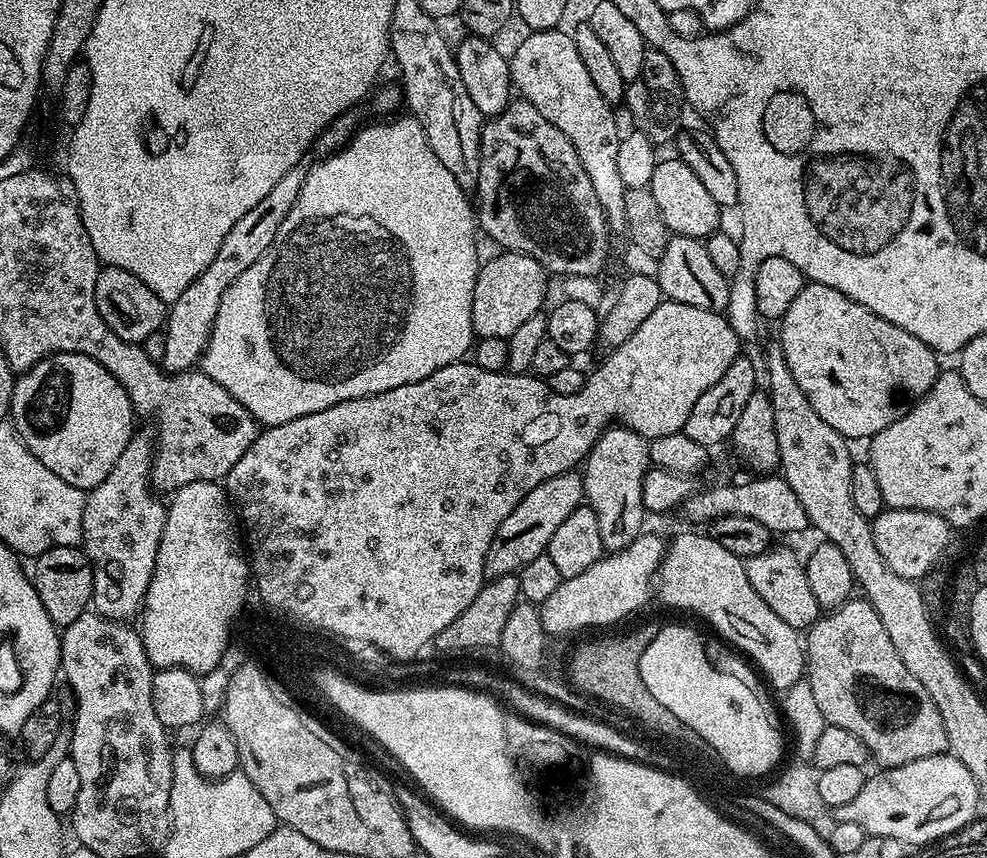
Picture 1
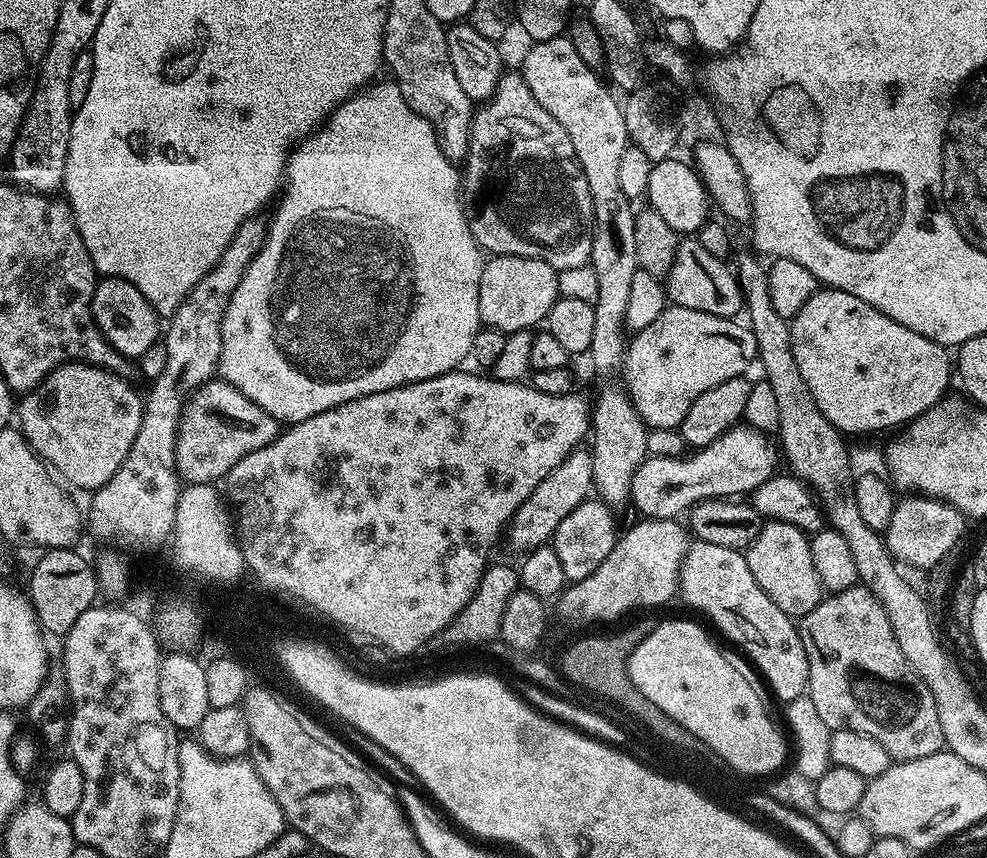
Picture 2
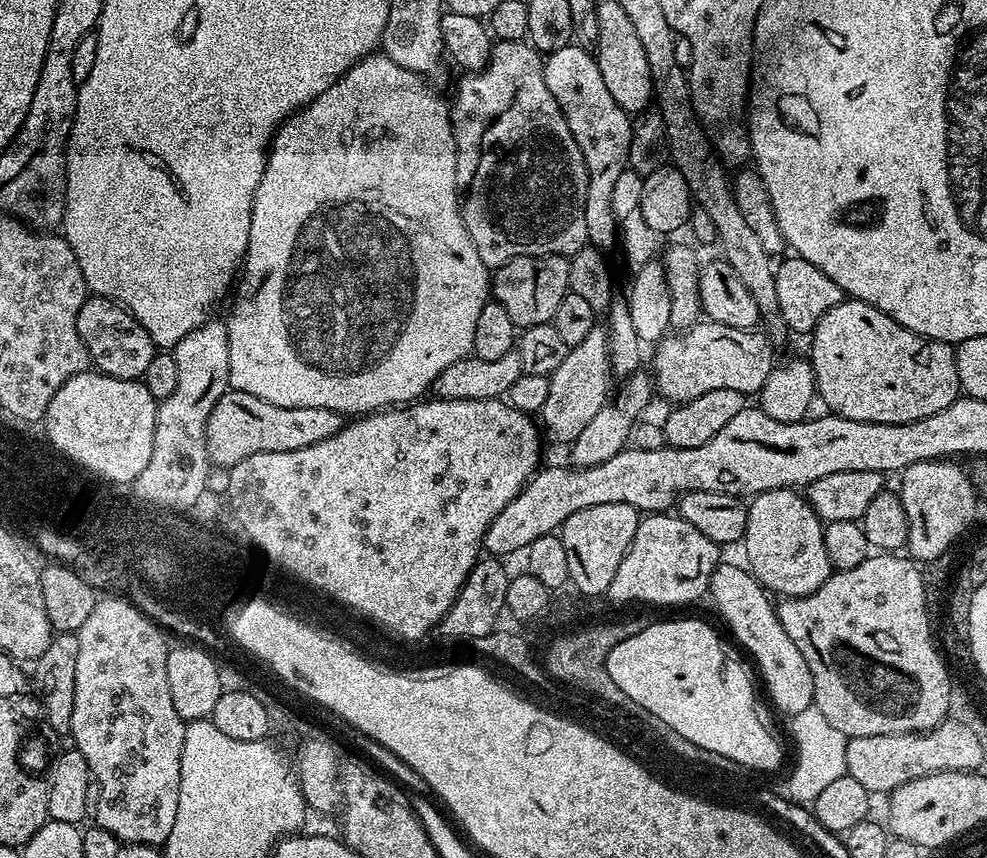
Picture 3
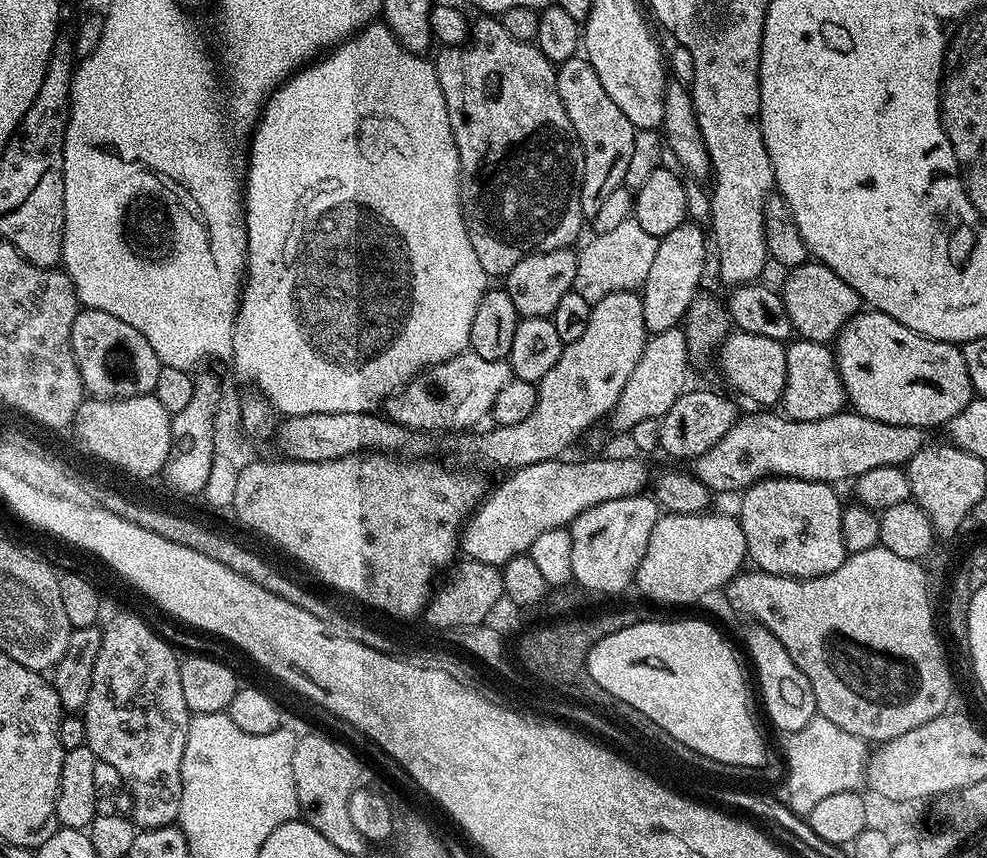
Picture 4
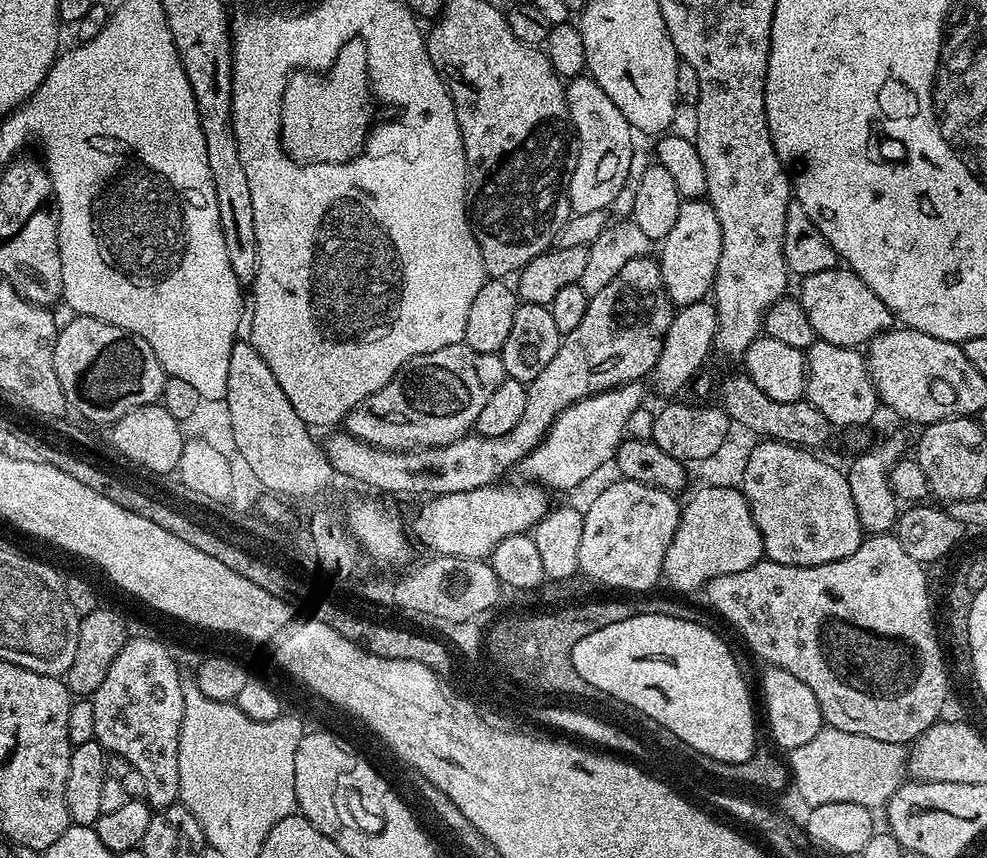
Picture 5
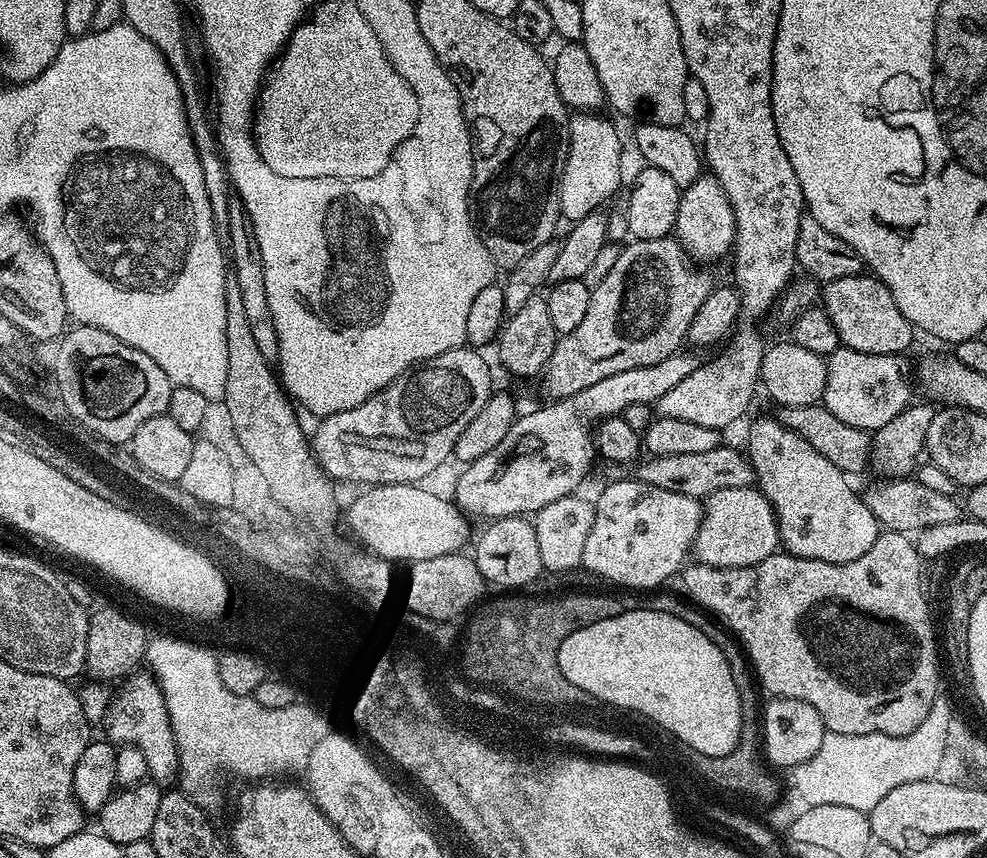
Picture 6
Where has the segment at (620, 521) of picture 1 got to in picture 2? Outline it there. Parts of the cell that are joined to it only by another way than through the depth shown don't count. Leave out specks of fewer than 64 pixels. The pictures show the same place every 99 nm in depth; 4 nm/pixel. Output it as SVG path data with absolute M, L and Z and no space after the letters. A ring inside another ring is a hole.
M623 387L620 388L604 388L600 393L596 396L596 404L594 400L594 407L590 412L590 441L592 440L592 444L590 443L590 451L592 453L592 461L594 462L594 478L592 479L592 483L594 485L594 492L599 499L603 500L605 504L609 506L617 506L616 504L620 504L623 500L627 501L632 494L632 479L634 478L634 474L638 470L638 466L644 459L648 456L648 447L646 446L646 438L648 437L649 429L646 427L644 419L638 414L638 410L635 406L632 405L632 397L628 395L627 391Z

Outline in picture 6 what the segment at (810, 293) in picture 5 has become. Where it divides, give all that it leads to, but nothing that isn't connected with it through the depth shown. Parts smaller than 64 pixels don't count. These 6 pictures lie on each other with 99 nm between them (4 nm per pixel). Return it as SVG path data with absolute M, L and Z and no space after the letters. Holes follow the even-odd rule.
M871 274L827 281L822 288L822 307L845 348L862 354L900 356L912 344L912 324L898 310L898 302L894 302L890 290Z

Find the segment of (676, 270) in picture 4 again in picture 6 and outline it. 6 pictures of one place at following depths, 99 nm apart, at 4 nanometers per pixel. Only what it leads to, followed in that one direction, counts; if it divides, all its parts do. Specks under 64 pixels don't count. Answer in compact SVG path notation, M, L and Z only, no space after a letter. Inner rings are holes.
M700 175L689 188L681 191L674 235L693 261L704 266L731 253L736 242L734 210L730 206L730 198L726 198L722 186L712 175Z

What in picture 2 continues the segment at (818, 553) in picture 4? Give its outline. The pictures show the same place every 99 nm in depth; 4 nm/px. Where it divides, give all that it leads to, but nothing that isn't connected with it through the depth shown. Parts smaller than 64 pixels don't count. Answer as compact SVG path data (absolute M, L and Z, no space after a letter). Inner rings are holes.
M782 520L761 523L758 538L748 545L744 557L750 566L750 574L754 574L754 582L766 590L766 598L770 598L782 614L793 618L810 614L810 610L814 610L814 606L818 606L826 595L818 570L814 570L810 539L798 526Z

